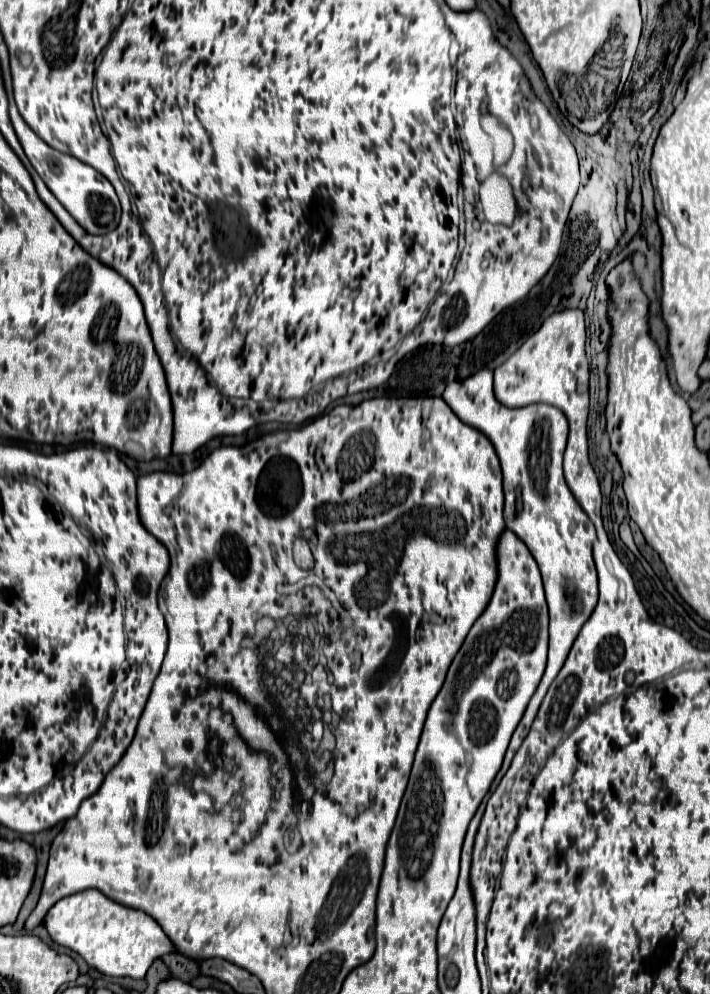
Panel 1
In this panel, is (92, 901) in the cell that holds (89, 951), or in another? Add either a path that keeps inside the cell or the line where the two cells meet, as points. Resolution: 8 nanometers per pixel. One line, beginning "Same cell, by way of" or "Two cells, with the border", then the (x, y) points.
Same cell, by way of (101, 908)

